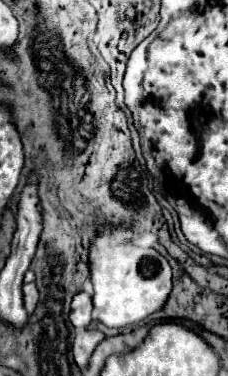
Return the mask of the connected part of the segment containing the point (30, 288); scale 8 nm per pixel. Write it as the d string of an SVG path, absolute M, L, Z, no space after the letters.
M27 283L27 285L23 285L23 287L21 287L21 291L23 291L23 305L25 305L27 313L31 315L31 313L35 311L35 305L37 305L37 301L39 301L37 287L35 287L35 283Z

